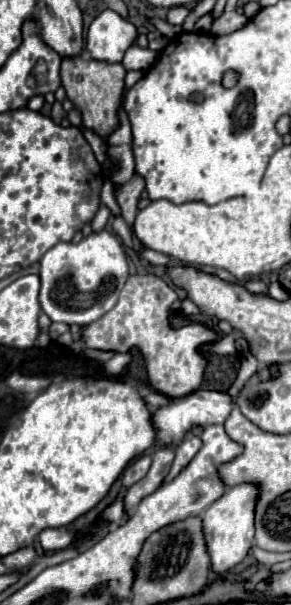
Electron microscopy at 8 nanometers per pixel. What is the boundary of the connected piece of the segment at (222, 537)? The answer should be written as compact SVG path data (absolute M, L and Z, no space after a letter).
M238 484L224 492L222 498L218 498L210 508L206 508L202 522L204 522L204 534L208 542L210 562L212 570L216 574L222 574L236 566L252 548L254 540L254 508L258 502L258 486L256 484Z

